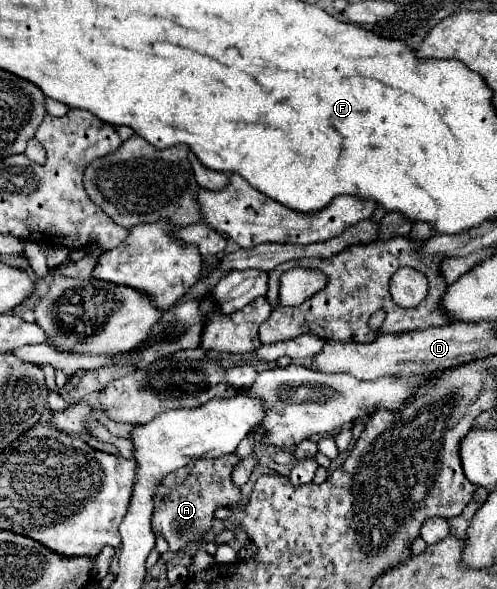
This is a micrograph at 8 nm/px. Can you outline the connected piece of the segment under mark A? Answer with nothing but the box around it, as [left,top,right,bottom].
[151,453,241,551]

